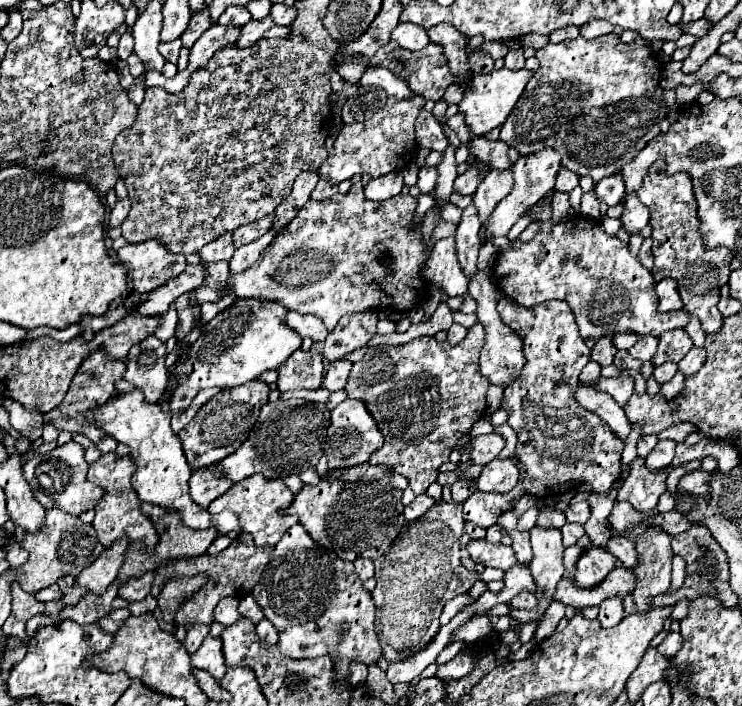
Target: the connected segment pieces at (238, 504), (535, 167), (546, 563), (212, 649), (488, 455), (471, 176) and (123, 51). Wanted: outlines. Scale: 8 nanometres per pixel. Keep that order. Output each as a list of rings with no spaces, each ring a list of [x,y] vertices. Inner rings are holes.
[[[250,475],[238,483],[234,483],[224,495],[214,499],[208,507],[210,513],[220,513],[224,509],[230,509],[232,513],[238,515],[240,529],[250,533],[254,543],[258,547],[264,545],[276,545],[284,531],[288,531],[290,525],[298,523],[298,515],[286,515],[284,509],[290,507],[294,495],[292,491],[284,485],[282,479],[264,479],[262,475]]]
[[[542,149],[540,153],[528,155],[528,157],[520,157],[514,165],[512,165],[512,175],[514,175],[514,187],[510,191],[510,195],[506,195],[490,213],[486,225],[482,225],[482,233],[484,239],[482,241],[490,241],[494,237],[504,237],[510,227],[530,209],[534,207],[550,189],[554,189],[554,177],[560,171],[560,163],[558,163],[558,153],[550,151],[550,149]]]
[[[532,527],[530,529],[530,543],[532,543],[532,561],[528,563],[528,569],[534,577],[536,585],[536,599],[538,607],[528,610],[515,610],[509,606],[511,615],[514,615],[520,623],[538,623],[548,609],[552,595],[556,593],[556,585],[564,575],[562,565],[562,535],[558,529],[542,529]]]
[[[208,635],[204,643],[200,645],[200,651],[192,655],[192,667],[196,669],[206,669],[210,671],[216,679],[222,679],[226,673],[226,663],[224,663],[224,653],[222,653],[222,643],[218,637]]]
[[[488,433],[488,435],[478,435],[472,439],[472,463],[480,463],[486,465],[490,463],[494,457],[498,457],[498,453],[504,447],[504,439],[498,433]]]
[[[474,165],[466,173],[462,173],[462,175],[456,177],[456,181],[454,181],[454,193],[458,193],[458,195],[474,195],[474,191],[476,191],[476,187],[478,187],[480,181],[482,179],[478,177],[478,167]]]
[[[130,29],[120,37],[120,43],[118,43],[118,59],[128,59],[128,55],[132,53],[132,45],[134,45],[134,39],[130,35]]]

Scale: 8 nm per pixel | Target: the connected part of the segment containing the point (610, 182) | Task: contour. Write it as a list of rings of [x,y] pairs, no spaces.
[[[620,173],[618,175],[610,175],[608,179],[602,179],[594,189],[596,189],[598,201],[606,203],[608,207],[616,205],[626,193],[626,187],[624,187],[624,181],[622,181]]]

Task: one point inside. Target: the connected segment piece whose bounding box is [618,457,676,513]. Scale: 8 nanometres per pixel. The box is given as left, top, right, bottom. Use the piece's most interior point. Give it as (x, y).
(642, 488)

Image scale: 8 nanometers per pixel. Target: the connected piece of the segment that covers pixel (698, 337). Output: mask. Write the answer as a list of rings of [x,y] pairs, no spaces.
[[[686,311],[686,315],[688,315],[688,325],[684,327],[684,331],[690,335],[690,339],[694,341],[694,345],[698,345],[698,347],[704,347],[704,331],[702,331],[702,327],[700,327],[700,323],[698,323],[698,317],[694,317],[694,313],[690,313],[690,311]]]

